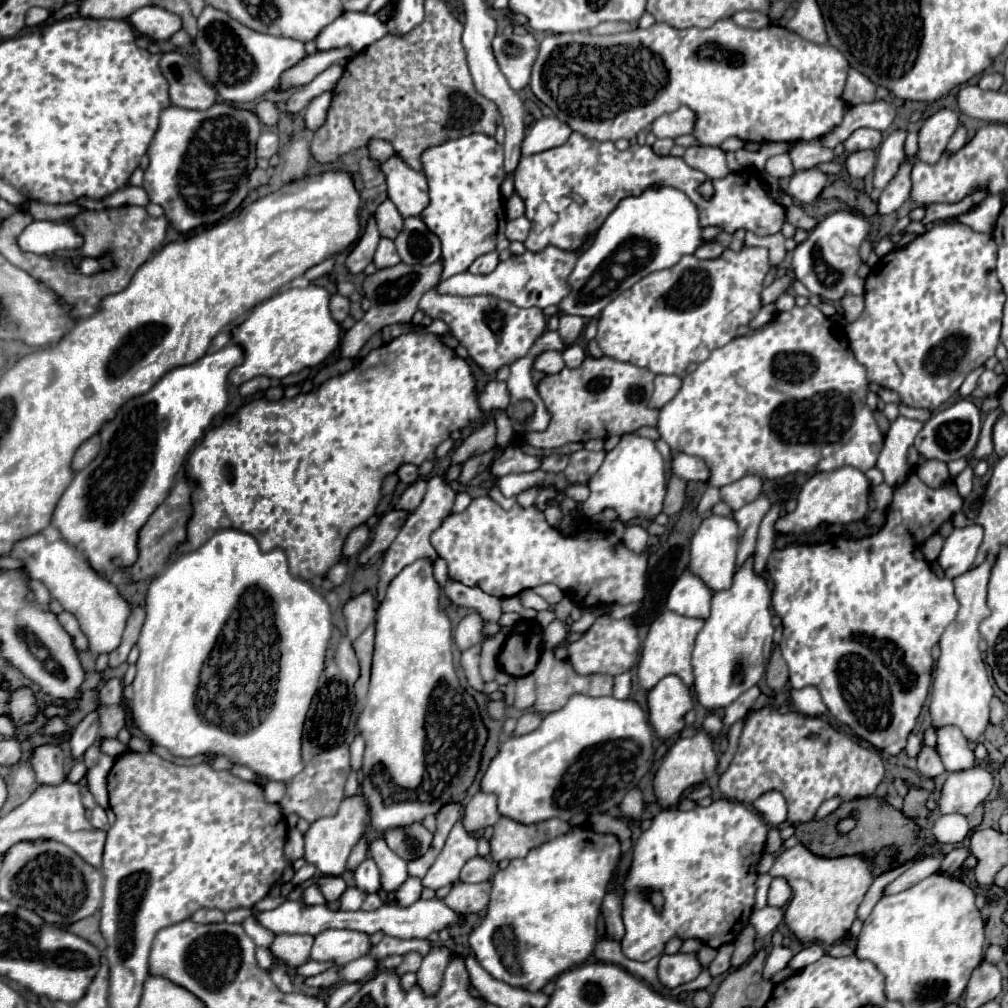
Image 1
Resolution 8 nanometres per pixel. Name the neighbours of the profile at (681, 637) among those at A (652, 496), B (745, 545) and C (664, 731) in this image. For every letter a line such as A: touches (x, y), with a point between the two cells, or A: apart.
A: apart
B: apart
C: touches (668, 675)

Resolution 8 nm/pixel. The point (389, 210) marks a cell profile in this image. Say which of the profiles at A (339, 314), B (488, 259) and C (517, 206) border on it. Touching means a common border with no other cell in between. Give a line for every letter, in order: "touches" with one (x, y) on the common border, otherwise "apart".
A: apart
B: apart
C: apart

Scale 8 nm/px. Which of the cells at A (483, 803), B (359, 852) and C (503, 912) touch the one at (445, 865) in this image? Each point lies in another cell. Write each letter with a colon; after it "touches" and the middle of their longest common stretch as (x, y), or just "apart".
A: touches (465, 827)
B: apart
C: apart

